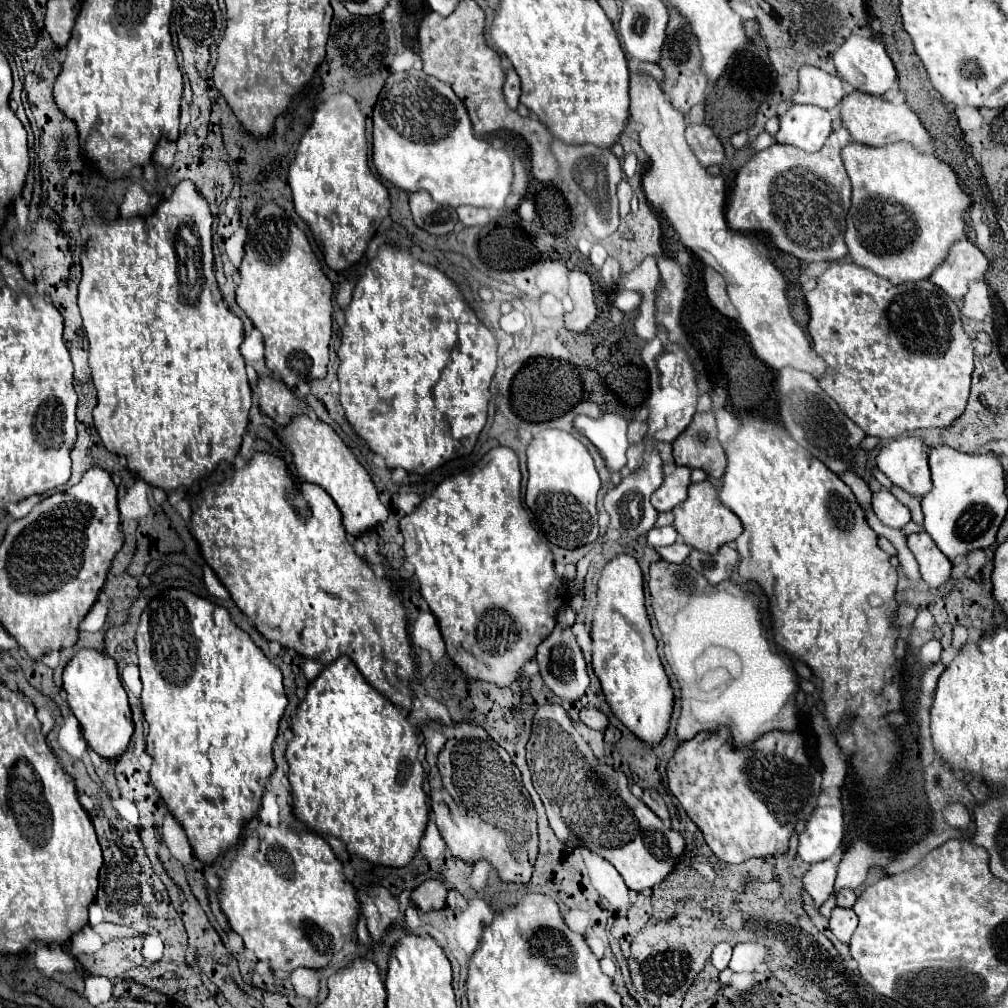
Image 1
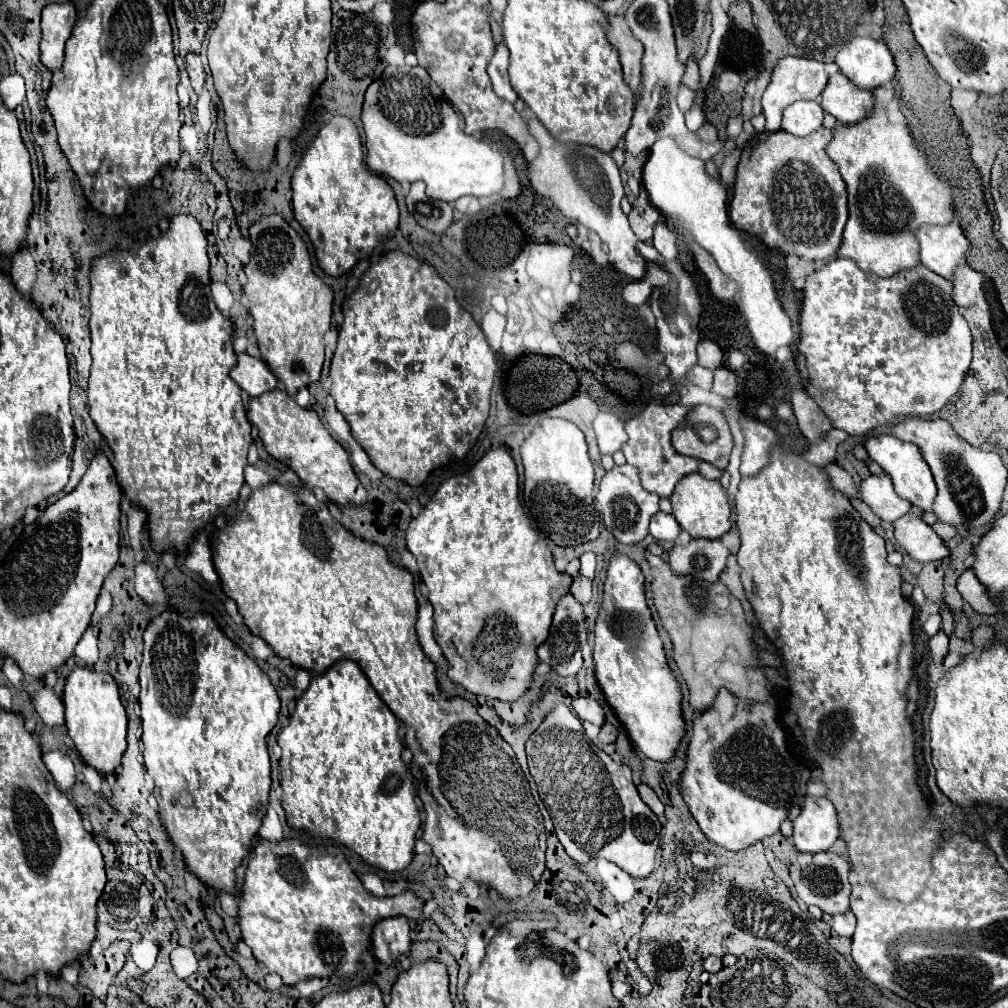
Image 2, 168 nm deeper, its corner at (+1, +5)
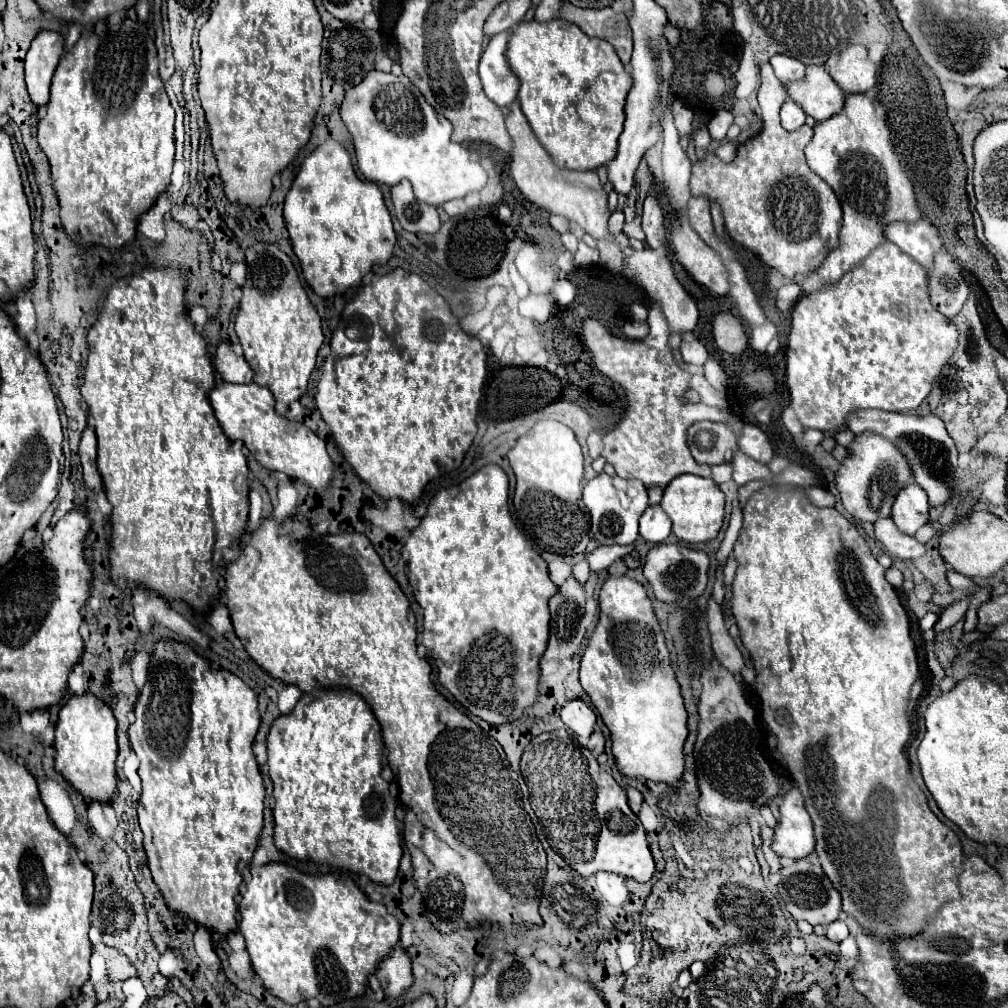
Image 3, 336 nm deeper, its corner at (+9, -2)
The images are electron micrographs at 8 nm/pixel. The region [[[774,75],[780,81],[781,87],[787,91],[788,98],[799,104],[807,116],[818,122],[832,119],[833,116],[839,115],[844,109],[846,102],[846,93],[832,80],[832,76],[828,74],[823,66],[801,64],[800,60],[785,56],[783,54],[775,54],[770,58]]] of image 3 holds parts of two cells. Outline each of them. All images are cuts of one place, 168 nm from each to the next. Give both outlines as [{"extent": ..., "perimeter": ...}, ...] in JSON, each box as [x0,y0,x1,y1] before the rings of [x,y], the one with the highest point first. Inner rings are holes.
[{"extent":[769,54,807,89],"perimeter":[[[775,54],[770,58],[769,64],[771,64],[774,75],[780,81],[781,87],[787,89],[789,83],[799,83],[804,80],[807,74],[807,67],[801,64],[800,60],[791,58],[791,56],[785,56],[783,54]]]},{"extent":[787,65,846,122],"perimeter":[[[810,65],[804,80],[787,85],[788,98],[818,122],[832,119],[844,109],[846,93],[823,66]]]}]

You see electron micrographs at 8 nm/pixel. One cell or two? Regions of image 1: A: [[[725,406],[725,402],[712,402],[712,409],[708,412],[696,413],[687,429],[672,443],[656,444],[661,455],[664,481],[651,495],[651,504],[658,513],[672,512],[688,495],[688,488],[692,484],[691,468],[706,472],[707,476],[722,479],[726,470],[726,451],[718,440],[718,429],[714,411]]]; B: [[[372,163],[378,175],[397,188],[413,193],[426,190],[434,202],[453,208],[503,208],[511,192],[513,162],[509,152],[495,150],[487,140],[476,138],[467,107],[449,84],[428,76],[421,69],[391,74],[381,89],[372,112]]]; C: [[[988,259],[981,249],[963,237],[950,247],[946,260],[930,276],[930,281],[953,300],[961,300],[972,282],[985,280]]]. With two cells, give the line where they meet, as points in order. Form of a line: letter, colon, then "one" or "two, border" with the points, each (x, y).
A: two, border (672, 443), (671, 455), (673, 460), (678, 465), (684, 465), (690, 469)
B: one
C: one

